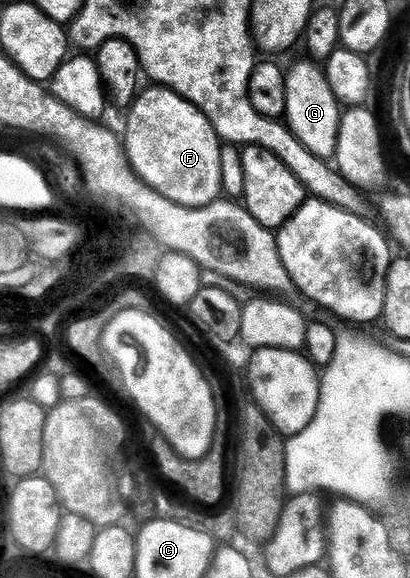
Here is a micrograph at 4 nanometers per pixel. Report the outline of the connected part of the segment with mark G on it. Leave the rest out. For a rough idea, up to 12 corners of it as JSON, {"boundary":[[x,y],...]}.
{"boundary":[[315,60],[286,69],[289,129],[336,156],[342,106]]}

